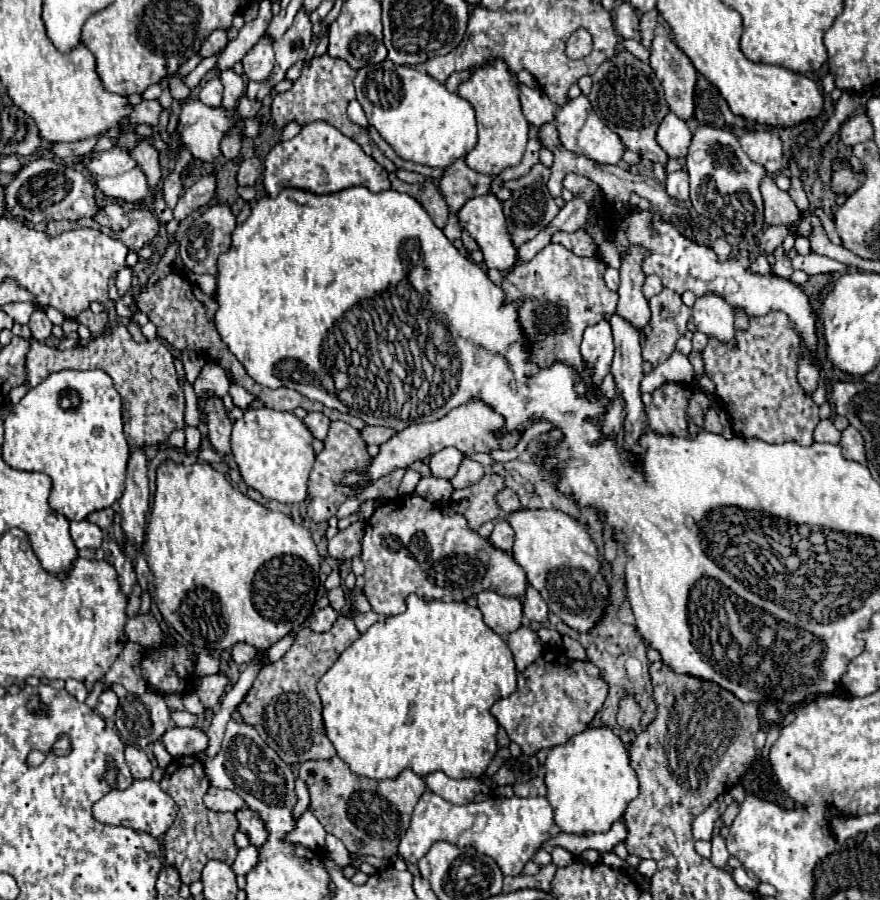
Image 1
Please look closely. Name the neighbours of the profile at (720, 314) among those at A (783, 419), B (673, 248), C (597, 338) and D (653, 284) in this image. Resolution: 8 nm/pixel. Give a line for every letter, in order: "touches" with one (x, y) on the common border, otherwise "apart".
A: touches (726, 343)
B: touches (720, 296)
C: apart
D: apart

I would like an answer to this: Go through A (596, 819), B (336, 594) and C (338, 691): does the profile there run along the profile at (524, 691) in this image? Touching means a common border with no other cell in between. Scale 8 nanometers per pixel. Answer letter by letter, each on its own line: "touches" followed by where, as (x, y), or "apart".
A: touches (571, 737)
B: apart
C: touches (502, 697)

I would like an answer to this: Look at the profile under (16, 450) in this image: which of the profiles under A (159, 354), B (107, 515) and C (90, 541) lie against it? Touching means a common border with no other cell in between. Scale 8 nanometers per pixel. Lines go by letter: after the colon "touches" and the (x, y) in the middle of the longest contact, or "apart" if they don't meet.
A: touches (113, 385)
B: touches (99, 509)
C: touches (78, 520)

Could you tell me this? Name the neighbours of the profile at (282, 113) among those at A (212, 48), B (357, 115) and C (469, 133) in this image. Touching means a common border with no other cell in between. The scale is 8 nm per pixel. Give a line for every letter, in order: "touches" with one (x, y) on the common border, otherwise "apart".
A: apart
B: touches (350, 119)
C: touches (354, 85)

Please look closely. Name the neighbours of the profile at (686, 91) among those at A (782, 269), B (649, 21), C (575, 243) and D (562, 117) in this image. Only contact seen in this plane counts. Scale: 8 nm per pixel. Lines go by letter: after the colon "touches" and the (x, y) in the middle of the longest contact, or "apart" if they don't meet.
A: apart
B: touches (653, 36)
C: apart
D: apart

